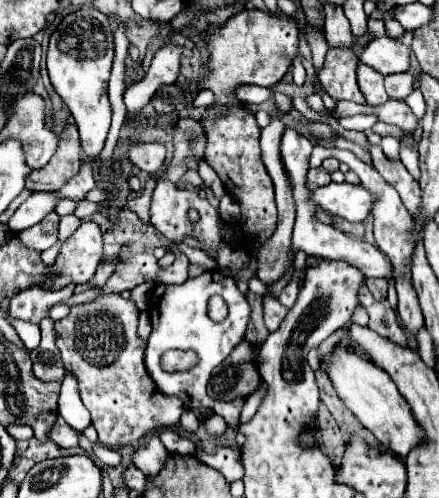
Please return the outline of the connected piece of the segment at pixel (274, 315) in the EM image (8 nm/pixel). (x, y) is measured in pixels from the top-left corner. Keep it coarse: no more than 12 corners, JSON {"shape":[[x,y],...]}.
{"shape":[[272,294],[264,296],[264,322],[270,332],[280,326],[288,308]]}

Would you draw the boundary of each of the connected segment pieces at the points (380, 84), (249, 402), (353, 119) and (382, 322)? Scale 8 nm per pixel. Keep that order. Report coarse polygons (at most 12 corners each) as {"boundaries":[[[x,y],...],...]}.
{"boundaries":[[[358,64],[358,86],[366,104],[388,100],[384,76],[366,64]],[[265,385],[259,386],[246,400],[240,422],[248,422],[266,395]],[[364,114],[340,118],[344,130],[368,130],[376,116]],[[368,288],[360,304],[370,316],[370,328],[380,336],[406,346],[406,334],[398,326],[388,302],[372,298]]]}

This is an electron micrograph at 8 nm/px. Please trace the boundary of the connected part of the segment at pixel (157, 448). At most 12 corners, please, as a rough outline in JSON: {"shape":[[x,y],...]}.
{"shape":[[158,436],[138,446],[132,460],[148,478],[154,478],[168,460]]}

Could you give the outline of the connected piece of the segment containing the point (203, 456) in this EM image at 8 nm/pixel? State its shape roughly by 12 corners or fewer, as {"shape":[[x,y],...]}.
{"shape":[[218,446],[196,452],[200,462],[222,472],[228,482],[240,480],[240,450]]}

